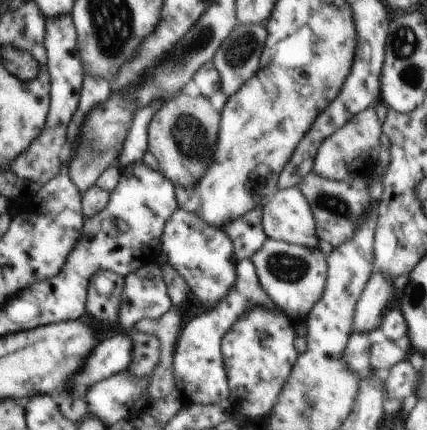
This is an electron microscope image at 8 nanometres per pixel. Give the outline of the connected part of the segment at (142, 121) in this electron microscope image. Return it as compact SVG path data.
M172 96L163 97L153 101L151 105L147 103L147 107L141 107L133 116L127 137L123 142L121 153L119 154L117 166L121 170L137 161L142 161L143 155L148 151L148 131L149 123L153 119L153 115L161 109L163 103L167 103Z

